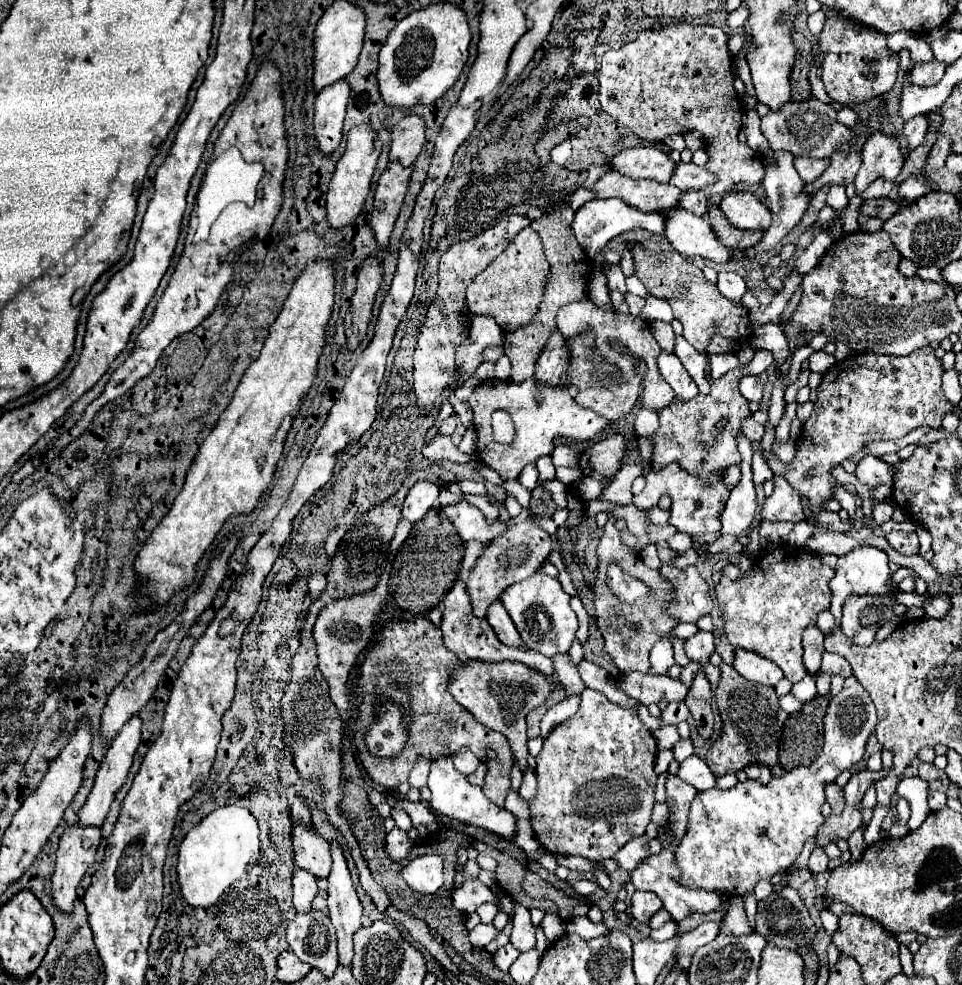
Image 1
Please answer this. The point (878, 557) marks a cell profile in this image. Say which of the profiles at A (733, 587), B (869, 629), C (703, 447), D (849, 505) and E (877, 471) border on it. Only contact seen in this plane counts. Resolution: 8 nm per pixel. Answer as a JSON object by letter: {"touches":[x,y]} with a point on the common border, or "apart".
{"A":{"touches":[830,588]},"B":{"touches":[864,593]},"C":"apart","D":"apart","E":"apart"}

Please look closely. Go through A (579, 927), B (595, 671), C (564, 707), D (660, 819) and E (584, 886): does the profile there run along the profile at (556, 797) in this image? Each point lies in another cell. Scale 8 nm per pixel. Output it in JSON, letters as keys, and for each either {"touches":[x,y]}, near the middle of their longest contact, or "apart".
{"A":"apart","B":{"touches":[611,700]},"C":{"touches":[566,719]},"D":{"touches":[651,812]},"E":"apart"}

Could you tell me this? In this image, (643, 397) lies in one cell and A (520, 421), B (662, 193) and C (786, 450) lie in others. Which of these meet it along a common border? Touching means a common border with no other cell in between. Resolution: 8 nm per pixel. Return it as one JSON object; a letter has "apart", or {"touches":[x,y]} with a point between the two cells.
{"A":{"touches":[591,410]},"B":"apart","C":"apart"}

